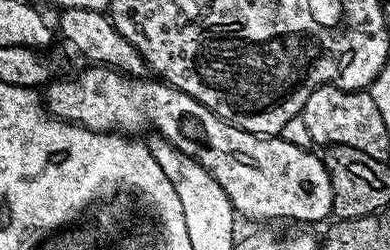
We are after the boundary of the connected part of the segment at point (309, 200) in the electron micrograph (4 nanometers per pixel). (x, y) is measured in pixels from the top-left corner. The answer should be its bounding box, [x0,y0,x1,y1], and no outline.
[43,65,333,223]

